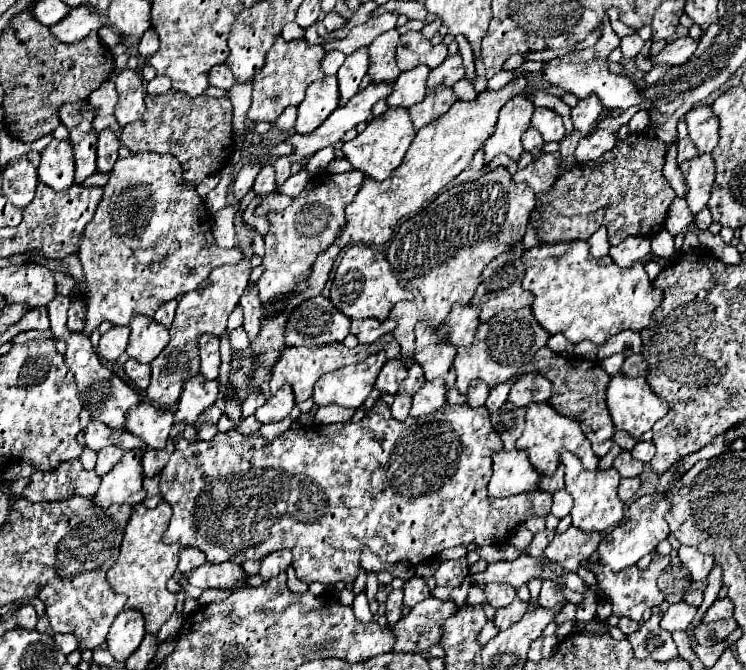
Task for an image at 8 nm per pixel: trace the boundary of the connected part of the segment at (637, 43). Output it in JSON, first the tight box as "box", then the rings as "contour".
{"box":[620,34,644,58],"contour":[[[630,34],[630,36],[624,36],[622,42],[620,42],[620,48],[622,48],[622,54],[624,58],[634,58],[644,46],[644,40],[638,36],[638,34]]]}

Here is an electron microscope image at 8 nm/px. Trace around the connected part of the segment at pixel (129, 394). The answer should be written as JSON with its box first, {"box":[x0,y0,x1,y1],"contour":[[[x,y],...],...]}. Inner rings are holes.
{"box":[48,296,140,430],"contour":[[[56,296],[52,302],[48,302],[48,314],[50,314],[50,330],[54,332],[54,338],[64,340],[68,344],[68,350],[64,354],[66,358],[66,366],[74,372],[76,384],[78,384],[78,394],[82,398],[84,408],[90,412],[90,420],[98,420],[104,422],[106,426],[114,428],[114,430],[124,430],[124,422],[126,422],[126,412],[132,406],[140,404],[140,396],[134,388],[126,386],[126,382],[122,382],[114,372],[110,372],[96,356],[94,348],[90,346],[90,338],[76,332],[72,334],[66,326],[66,310],[68,310],[70,298],[68,296]]]}

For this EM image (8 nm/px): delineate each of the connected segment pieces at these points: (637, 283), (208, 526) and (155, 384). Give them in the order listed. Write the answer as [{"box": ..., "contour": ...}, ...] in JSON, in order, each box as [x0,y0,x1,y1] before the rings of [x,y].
[{"box":[522,242,662,344],"contour":[[[556,242],[556,246],[540,246],[536,244],[530,250],[524,250],[522,254],[524,262],[524,280],[522,288],[530,290],[534,294],[532,312],[538,320],[538,324],[548,334],[562,332],[572,344],[580,344],[582,340],[590,340],[594,344],[606,342],[610,336],[630,328],[630,330],[642,330],[650,322],[652,310],[662,302],[662,290],[654,288],[642,262],[634,262],[628,268],[620,268],[612,262],[610,256],[594,258],[590,254],[588,242]]]},{"box":[160,400,552,586],"contour":[[[378,400],[374,404],[374,408],[370,412],[366,412],[366,416],[356,422],[356,424],[310,424],[310,426],[300,426],[296,430],[286,430],[282,436],[274,438],[272,442],[266,442],[260,438],[260,434],[250,434],[250,436],[242,436],[234,430],[228,432],[218,432],[210,442],[202,442],[202,440],[184,440],[180,438],[176,442],[176,448],[170,456],[170,462],[164,466],[162,474],[160,474],[160,492],[164,496],[164,500],[172,506],[172,520],[168,530],[164,532],[164,540],[166,542],[178,542],[182,546],[192,546],[198,548],[206,554],[208,562],[232,562],[232,564],[242,564],[246,560],[262,560],[264,556],[272,554],[274,550],[280,548],[288,548],[292,550],[294,558],[292,558],[292,566],[296,570],[296,576],[306,582],[320,582],[324,586],[334,584],[334,582],[346,582],[352,584],[360,572],[360,554],[364,548],[370,548],[374,554],[378,554],[378,558],[382,562],[412,562],[412,566],[420,564],[426,558],[438,556],[442,550],[452,548],[452,546],[468,546],[468,544],[492,544],[492,546],[502,546],[506,542],[506,538],[512,536],[512,532],[524,524],[524,520],[528,516],[534,518],[546,518],[550,514],[550,506],[552,506],[552,494],[536,490],[532,494],[520,494],[520,496],[508,496],[508,498],[490,498],[486,492],[486,484],[490,478],[490,460],[492,454],[502,450],[502,442],[500,442],[500,434],[496,434],[496,430],[492,428],[490,422],[490,414],[488,410],[482,408],[468,408],[466,404],[462,406],[444,406],[440,408],[436,414],[428,414],[428,416],[420,416],[418,418],[418,436],[398,436],[404,430],[404,422],[396,422],[390,414],[388,414],[388,404],[384,400]]]},{"box":[146,260,252,406],"contour":[[[240,260],[238,264],[224,264],[216,266],[210,276],[192,292],[184,294],[176,308],[176,318],[170,326],[170,342],[164,346],[164,350],[152,360],[152,380],[146,390],[146,396],[162,406],[172,406],[178,402],[184,382],[192,378],[192,374],[198,374],[200,368],[200,356],[198,356],[198,338],[200,334],[214,334],[220,336],[226,330],[228,314],[234,310],[234,306],[240,300],[240,294],[248,286],[252,266],[248,260]]]}]

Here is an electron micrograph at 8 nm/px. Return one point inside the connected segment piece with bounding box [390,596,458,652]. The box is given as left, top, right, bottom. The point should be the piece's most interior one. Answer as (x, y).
(421, 627)

